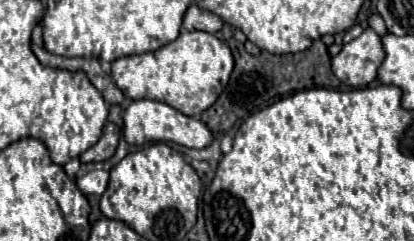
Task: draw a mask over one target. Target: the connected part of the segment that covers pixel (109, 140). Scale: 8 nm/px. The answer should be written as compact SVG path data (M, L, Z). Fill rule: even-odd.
M106 124L100 142L98 142L96 146L92 146L90 150L86 150L86 152L80 156L80 160L82 160L82 162L102 162L102 160L112 158L114 152L116 152L120 134L122 134L122 132L120 132L120 126L116 126L116 124Z

